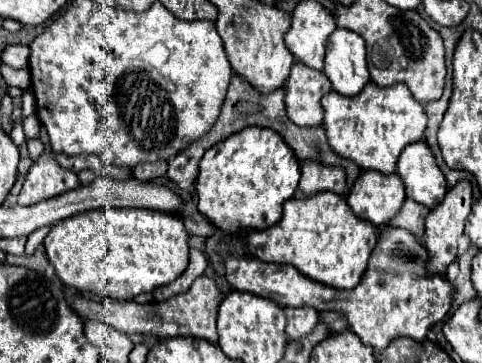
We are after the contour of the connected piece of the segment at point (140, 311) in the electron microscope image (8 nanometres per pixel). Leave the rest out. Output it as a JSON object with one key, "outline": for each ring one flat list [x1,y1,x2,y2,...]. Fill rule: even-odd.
{"outline":[[200,275,186,293,176,295,172,299,166,299,162,303,152,301,152,303,136,303,136,301,112,301,112,303,98,303,98,301,88,301,78,295,78,303,70,303,74,311,78,311,84,319,100,319,114,329,124,331,128,335,156,335,160,339,164,337,198,337,206,339,212,345,218,345,218,333,216,333,216,315,218,307,226,293,220,291,216,281,212,281,206,275]]}

